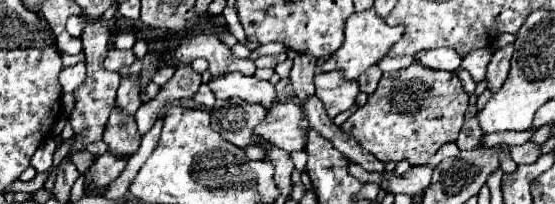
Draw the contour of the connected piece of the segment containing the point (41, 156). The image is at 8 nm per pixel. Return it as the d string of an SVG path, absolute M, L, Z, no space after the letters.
M52 138L44 140L44 144L42 144L42 146L36 150L34 158L31 158L30 165L35 167L36 171L39 173L50 170L52 162L54 162L54 160L52 160L54 152L56 152L56 142L54 142Z

